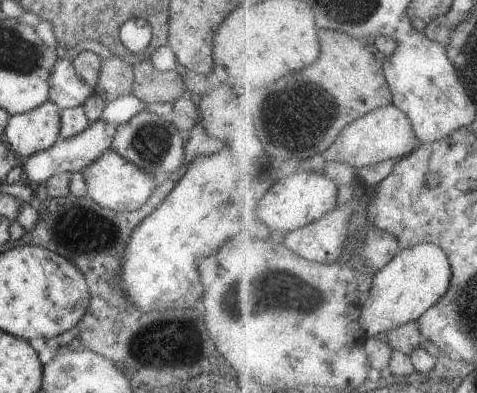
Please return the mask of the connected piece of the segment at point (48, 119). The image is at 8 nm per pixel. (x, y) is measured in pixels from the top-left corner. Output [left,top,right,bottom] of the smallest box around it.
[2,100,61,158]

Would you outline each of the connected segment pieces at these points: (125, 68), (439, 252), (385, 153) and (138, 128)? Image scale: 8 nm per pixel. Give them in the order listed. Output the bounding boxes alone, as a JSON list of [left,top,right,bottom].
[[94,56,134,103],[362,243,454,337],[324,105,422,170],[110,111,185,183]]

